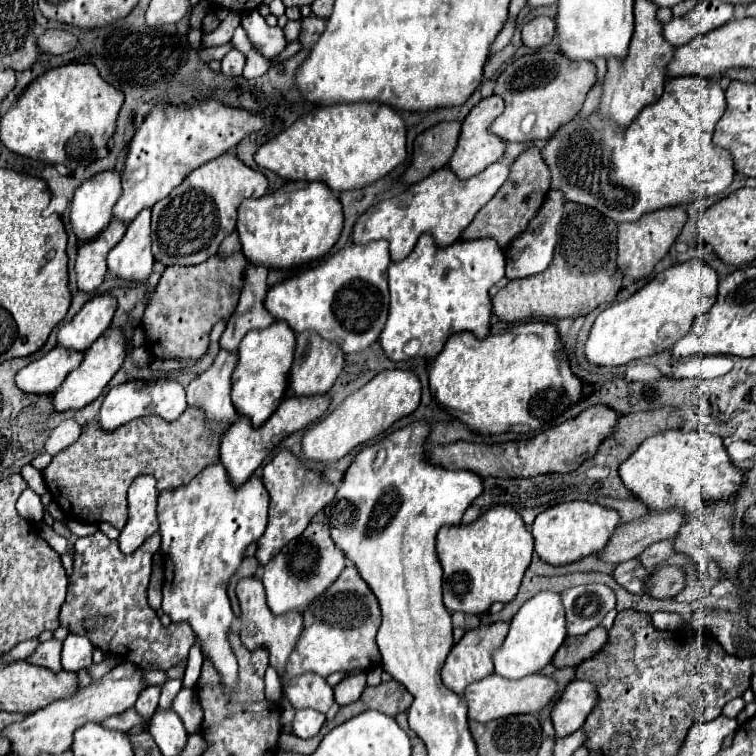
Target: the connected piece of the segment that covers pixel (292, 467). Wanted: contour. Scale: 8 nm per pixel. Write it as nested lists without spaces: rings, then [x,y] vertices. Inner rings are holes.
[[[279,451],[265,467],[263,467],[263,483],[271,495],[269,503],[269,523],[261,539],[257,541],[255,559],[261,565],[267,565],[271,557],[275,557],[291,539],[299,537],[309,525],[311,517],[323,509],[333,497],[337,487],[323,479],[323,475],[315,469],[307,469],[291,451]]]

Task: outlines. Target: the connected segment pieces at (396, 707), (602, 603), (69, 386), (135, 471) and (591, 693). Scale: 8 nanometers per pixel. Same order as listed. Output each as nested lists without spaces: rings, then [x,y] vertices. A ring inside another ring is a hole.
[[[389,681],[389,683],[381,683],[377,687],[365,687],[363,695],[359,697],[359,701],[349,703],[345,707],[339,709],[339,713],[333,717],[333,721],[325,721],[325,725],[319,731],[319,739],[323,739],[333,727],[341,725],[343,721],[351,719],[357,713],[363,713],[367,709],[377,709],[385,715],[395,717],[401,711],[407,711],[409,705],[413,703],[413,695],[397,681]]]
[[[591,583],[565,589],[561,593],[561,603],[565,607],[567,635],[585,635],[601,623],[601,619],[615,609],[615,593],[607,585]]]
[[[109,327],[109,331],[105,331],[105,335],[101,335],[101,339],[97,339],[97,343],[93,347],[89,347],[89,351],[85,351],[85,359],[81,361],[81,365],[69,373],[69,377],[63,381],[63,385],[59,387],[59,391],[53,395],[55,401],[55,409],[57,411],[67,411],[67,409],[81,409],[85,405],[89,405],[91,401],[95,401],[101,391],[105,389],[105,385],[111,381],[111,377],[121,369],[123,361],[125,361],[125,353],[127,353],[127,337],[119,327]]]
[[[187,407],[177,421],[139,417],[117,431],[101,431],[93,421],[83,427],[81,437],[73,445],[53,457],[41,475],[51,491],[51,499],[61,505],[69,519],[85,515],[85,523],[107,521],[123,529],[127,523],[127,489],[137,475],[157,477],[159,491],[181,487],[207,465],[219,461],[219,443],[217,435],[205,435],[205,415],[201,415],[197,407]],[[81,491],[89,491],[91,495],[83,503],[77,503],[71,495]]]
[[[573,679],[561,693],[559,701],[553,705],[551,721],[555,725],[557,737],[567,737],[581,729],[587,715],[597,703],[597,691],[593,683]]]

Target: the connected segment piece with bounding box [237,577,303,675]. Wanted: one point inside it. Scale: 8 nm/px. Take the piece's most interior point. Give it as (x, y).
(278, 634)

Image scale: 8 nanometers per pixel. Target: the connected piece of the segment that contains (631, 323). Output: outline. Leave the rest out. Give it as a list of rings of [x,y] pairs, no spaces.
[[[691,259],[691,261],[685,261],[685,263],[665,269],[661,277],[651,279],[637,293],[633,293],[629,299],[607,307],[595,319],[589,339],[587,339],[587,345],[585,345],[585,355],[587,355],[589,363],[593,363],[593,365],[625,365],[633,359],[649,357],[649,355],[661,353],[665,349],[671,349],[679,339],[691,331],[697,315],[707,313],[713,307],[713,303],[717,299],[717,287],[719,287],[717,271],[701,259]]]

